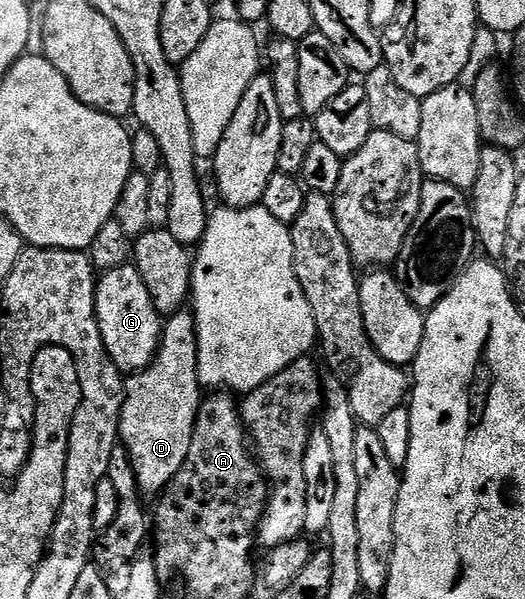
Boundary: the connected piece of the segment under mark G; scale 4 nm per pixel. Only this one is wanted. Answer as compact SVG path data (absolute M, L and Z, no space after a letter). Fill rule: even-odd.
M134 264L105 270L98 275L95 283L95 315L101 328L101 340L105 340L105 348L120 372L130 376L151 365L159 353L164 319L157 312L153 296L149 296L149 288L145 288L145 280L141 280L141 272L137 272Z

